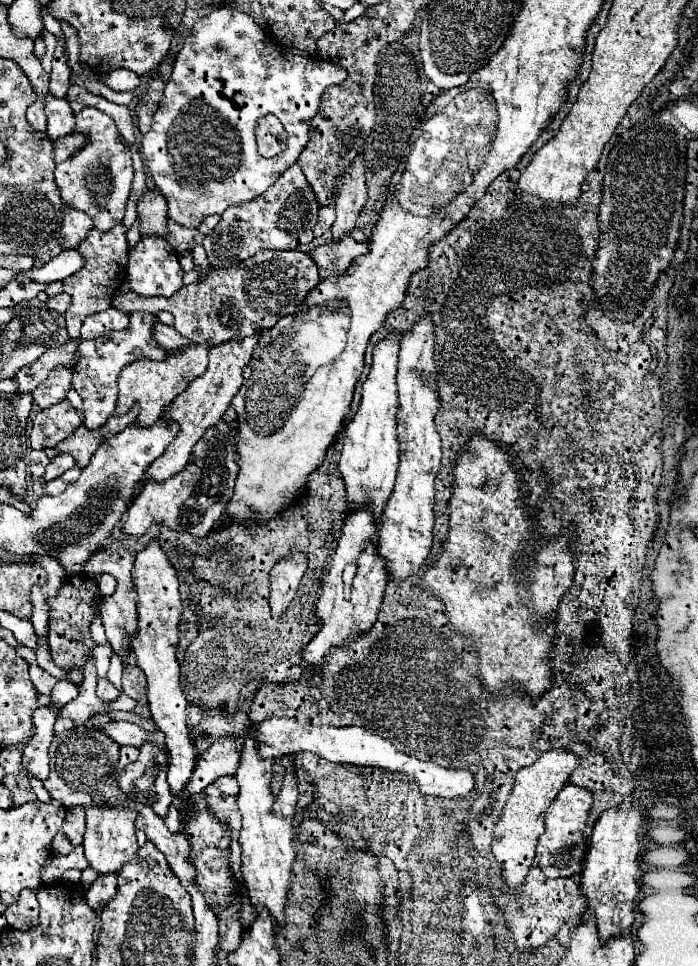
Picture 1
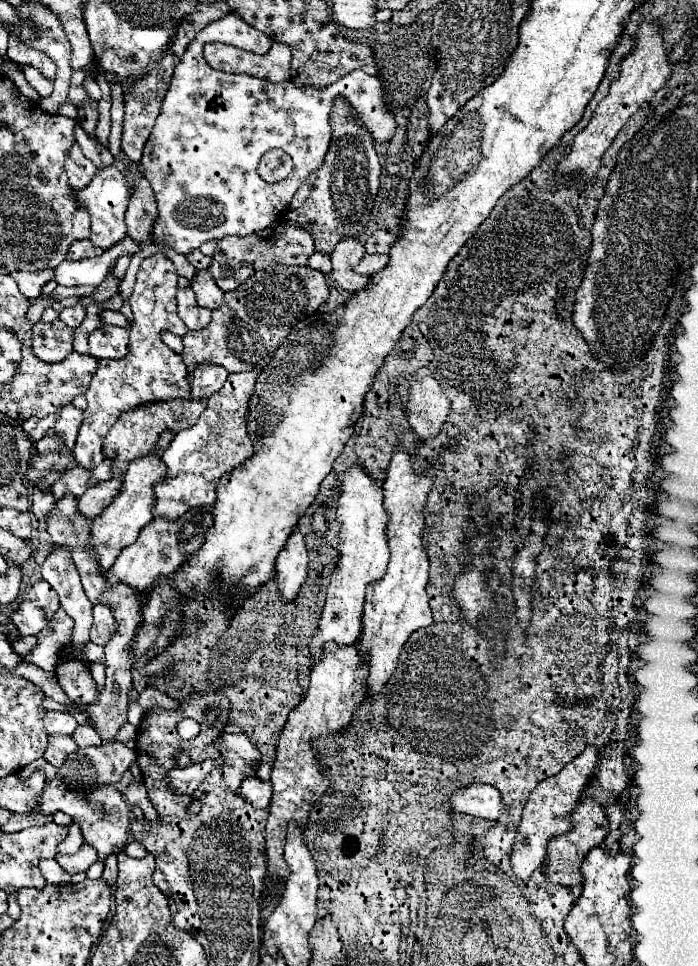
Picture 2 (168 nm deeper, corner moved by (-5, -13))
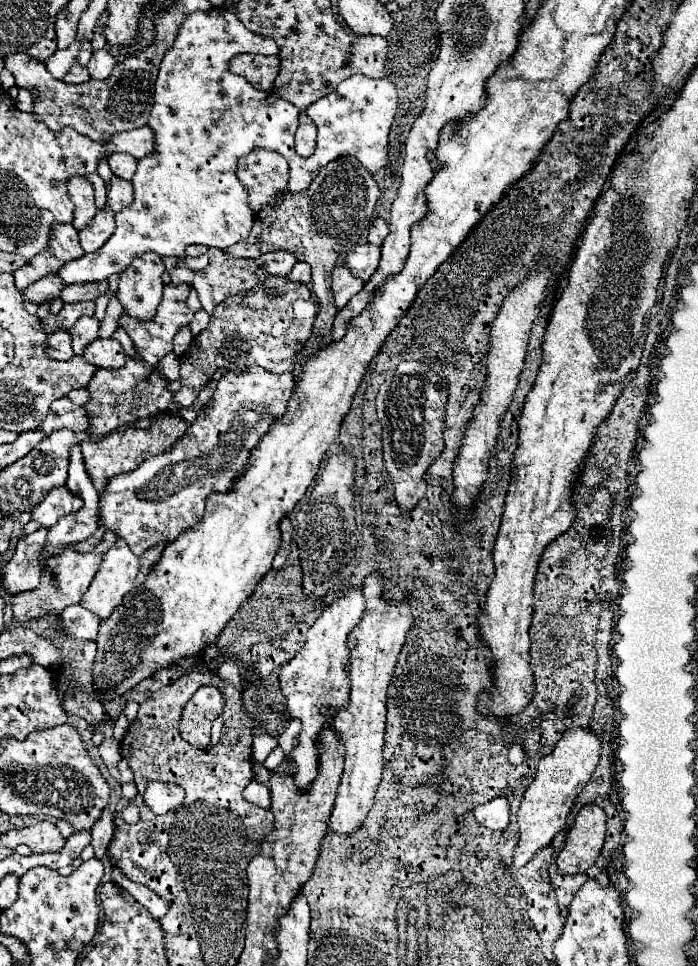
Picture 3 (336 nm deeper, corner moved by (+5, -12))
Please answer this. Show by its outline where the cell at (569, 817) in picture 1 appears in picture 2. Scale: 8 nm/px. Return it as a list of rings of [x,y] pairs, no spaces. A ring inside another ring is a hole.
[[[583,798],[579,800],[579,804],[575,806],[575,810],[569,814],[569,820],[571,820],[571,830],[565,832],[565,834],[559,834],[559,836],[553,836],[549,840],[549,846],[547,846],[547,878],[553,882],[553,884],[561,884],[561,886],[575,886],[581,882],[581,872],[579,872],[579,866],[581,862],[585,860],[587,852],[599,844],[603,844],[607,832],[609,832],[609,822],[607,822],[607,816],[605,816],[605,810],[593,802],[591,798]]]

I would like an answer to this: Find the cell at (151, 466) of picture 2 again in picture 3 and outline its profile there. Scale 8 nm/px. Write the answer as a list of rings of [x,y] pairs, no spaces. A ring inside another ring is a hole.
[[[111,531],[105,533],[103,541],[97,545],[97,549],[93,553],[75,553],[75,551],[63,551],[59,557],[51,557],[47,567],[49,567],[49,575],[41,575],[41,583],[37,589],[27,591],[27,593],[19,593],[13,597],[11,607],[13,607],[13,619],[15,621],[33,621],[45,615],[59,615],[65,607],[69,605],[77,605],[83,597],[83,593],[87,591],[93,575],[97,573],[97,565],[101,561],[101,555],[115,543],[115,535]]]

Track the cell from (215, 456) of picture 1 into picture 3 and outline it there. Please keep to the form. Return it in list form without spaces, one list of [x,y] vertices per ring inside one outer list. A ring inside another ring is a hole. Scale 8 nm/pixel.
[[[117,539],[113,543],[113,547],[101,557],[103,561],[99,563],[99,569],[97,569],[95,577],[93,577],[89,589],[85,591],[83,599],[81,599],[81,607],[95,613],[99,619],[107,619],[113,613],[113,609],[121,603],[123,595],[129,593],[131,589],[139,587],[145,581],[151,567],[155,567],[159,563],[159,557],[161,557],[163,549],[165,549],[165,545],[157,545],[157,547],[149,549],[149,551],[145,551],[145,555],[137,557],[137,555],[133,555],[133,551],[127,547],[127,543],[123,539]]]

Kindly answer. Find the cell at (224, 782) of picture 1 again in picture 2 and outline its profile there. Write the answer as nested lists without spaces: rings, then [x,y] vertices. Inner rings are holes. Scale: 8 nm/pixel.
[[[245,778],[241,782],[239,794],[243,794],[243,798],[253,804],[253,808],[267,808],[271,800],[271,784],[259,778]]]

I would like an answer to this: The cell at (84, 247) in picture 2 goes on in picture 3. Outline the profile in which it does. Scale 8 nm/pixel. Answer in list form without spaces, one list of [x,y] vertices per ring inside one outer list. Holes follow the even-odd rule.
[[[63,223],[61,227],[53,227],[53,235],[49,237],[49,247],[37,253],[37,257],[25,263],[25,267],[13,271],[17,291],[23,293],[37,279],[55,275],[65,263],[79,259],[83,253],[85,251],[79,245],[79,237],[73,225]]]

